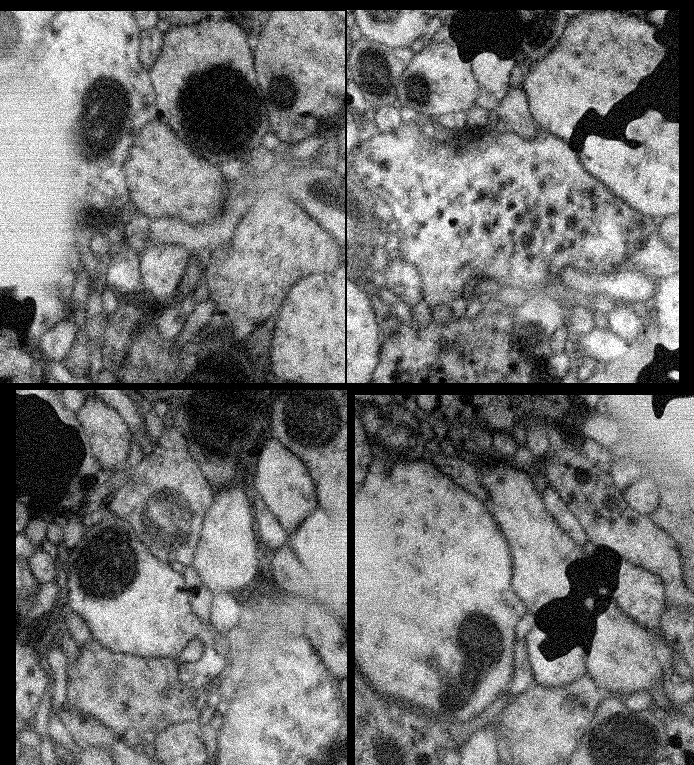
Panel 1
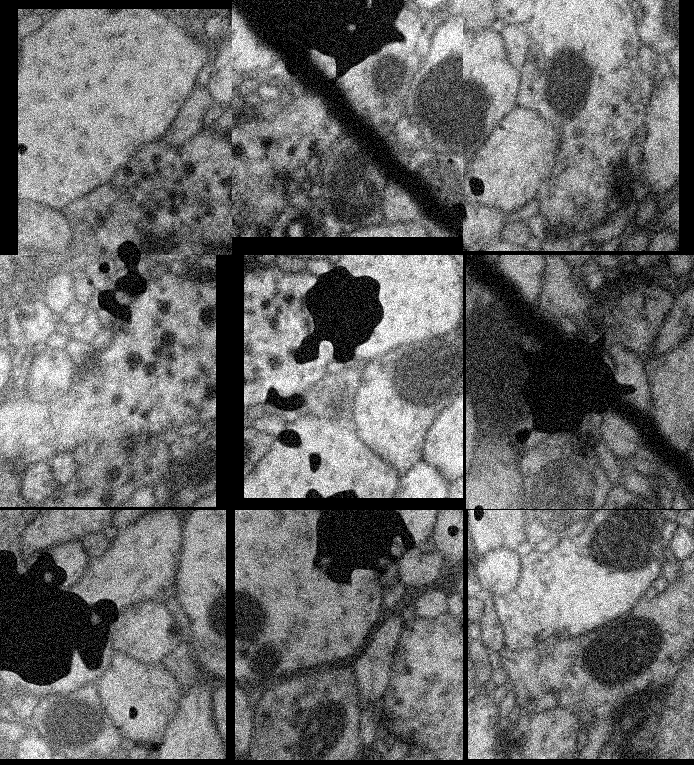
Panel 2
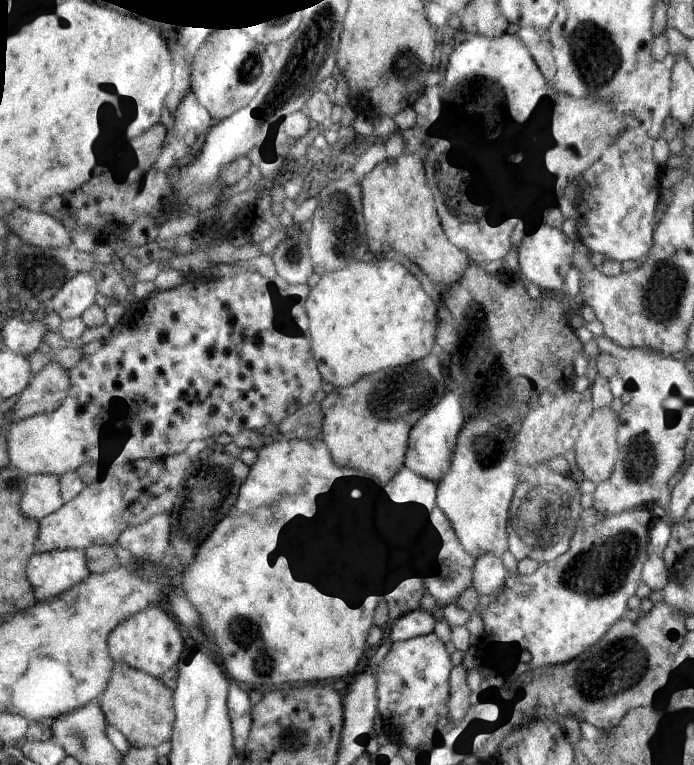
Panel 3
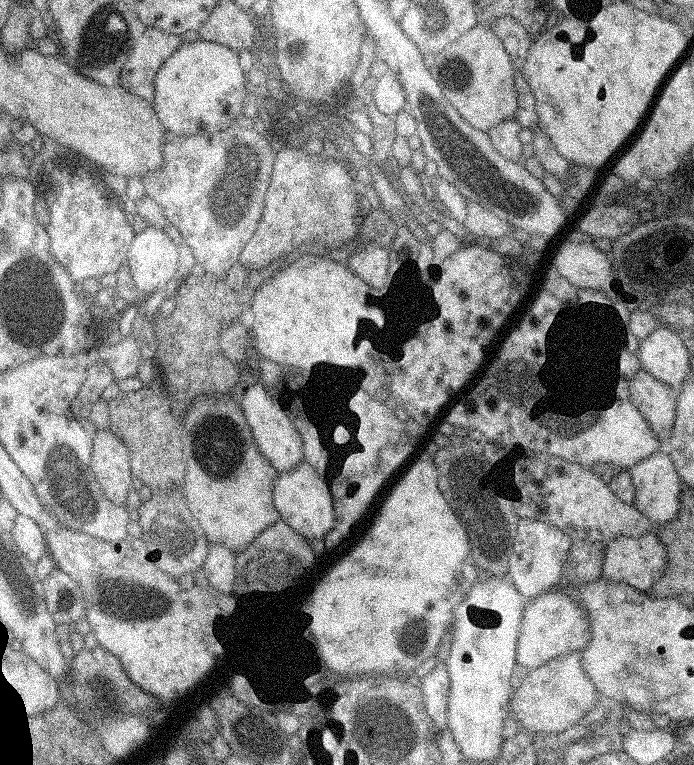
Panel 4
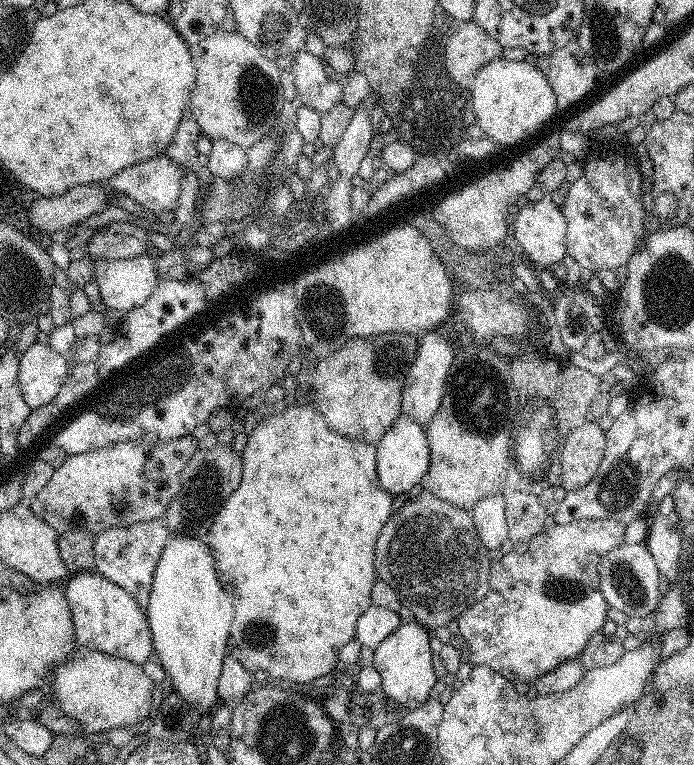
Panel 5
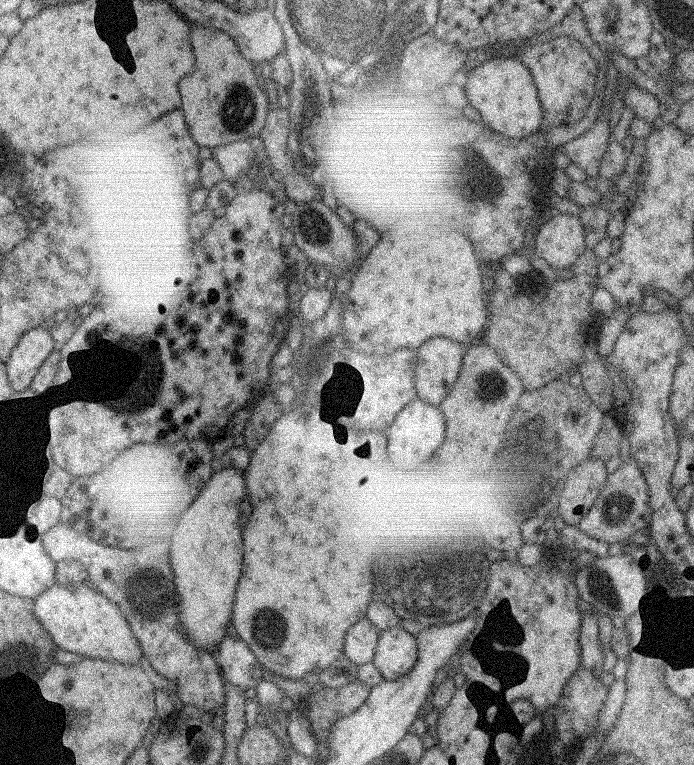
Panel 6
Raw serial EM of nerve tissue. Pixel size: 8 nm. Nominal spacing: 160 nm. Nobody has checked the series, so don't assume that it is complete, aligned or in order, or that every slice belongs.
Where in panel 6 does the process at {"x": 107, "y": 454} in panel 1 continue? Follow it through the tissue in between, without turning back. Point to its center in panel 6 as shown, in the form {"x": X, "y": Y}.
{"x": 583, "y": 483}

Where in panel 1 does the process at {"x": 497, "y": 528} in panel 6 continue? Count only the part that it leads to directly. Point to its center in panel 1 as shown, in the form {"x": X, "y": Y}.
{"x": 226, "y": 611}

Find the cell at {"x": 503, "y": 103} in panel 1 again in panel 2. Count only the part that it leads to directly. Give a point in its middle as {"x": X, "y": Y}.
{"x": 188, "y": 122}

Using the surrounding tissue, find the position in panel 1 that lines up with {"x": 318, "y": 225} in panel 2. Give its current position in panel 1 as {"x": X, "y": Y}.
{"x": 378, "y": 270}

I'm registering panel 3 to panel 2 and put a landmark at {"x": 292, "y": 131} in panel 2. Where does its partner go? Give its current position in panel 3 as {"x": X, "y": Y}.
{"x": 270, "y": 170}

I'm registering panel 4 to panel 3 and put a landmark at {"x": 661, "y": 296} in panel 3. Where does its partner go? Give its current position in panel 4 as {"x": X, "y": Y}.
{"x": 39, "y": 302}

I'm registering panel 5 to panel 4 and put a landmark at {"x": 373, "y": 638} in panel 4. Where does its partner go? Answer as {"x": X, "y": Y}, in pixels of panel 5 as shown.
{"x": 295, "y": 643}

